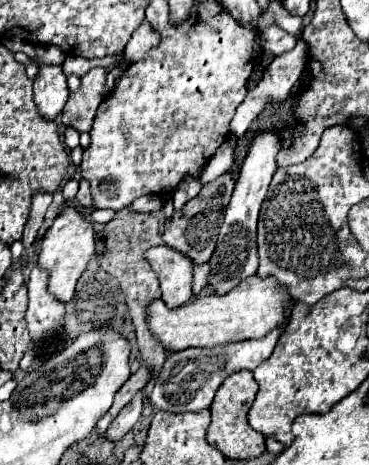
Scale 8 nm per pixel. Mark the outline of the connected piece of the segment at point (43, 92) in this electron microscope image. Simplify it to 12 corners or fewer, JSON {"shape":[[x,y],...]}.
{"shape":[[40,65],[34,81],[38,115],[54,121],[68,99],[58,65]]}

